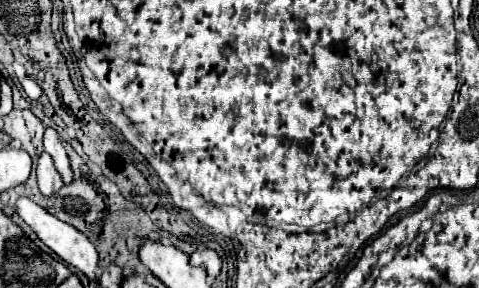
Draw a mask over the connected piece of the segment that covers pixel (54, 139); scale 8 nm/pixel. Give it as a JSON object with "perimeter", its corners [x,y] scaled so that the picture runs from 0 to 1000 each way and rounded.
{"perimeter":[[[96,441],[92,448],[92,524],[100,524],[109,538],[121,594],[134,615],[134,635],[146,635],[150,628],[150,594],[146,594],[142,538],[138,538],[129,497],[125,497],[125,476],[121,476],[117,448],[109,448],[109,441]]]}

